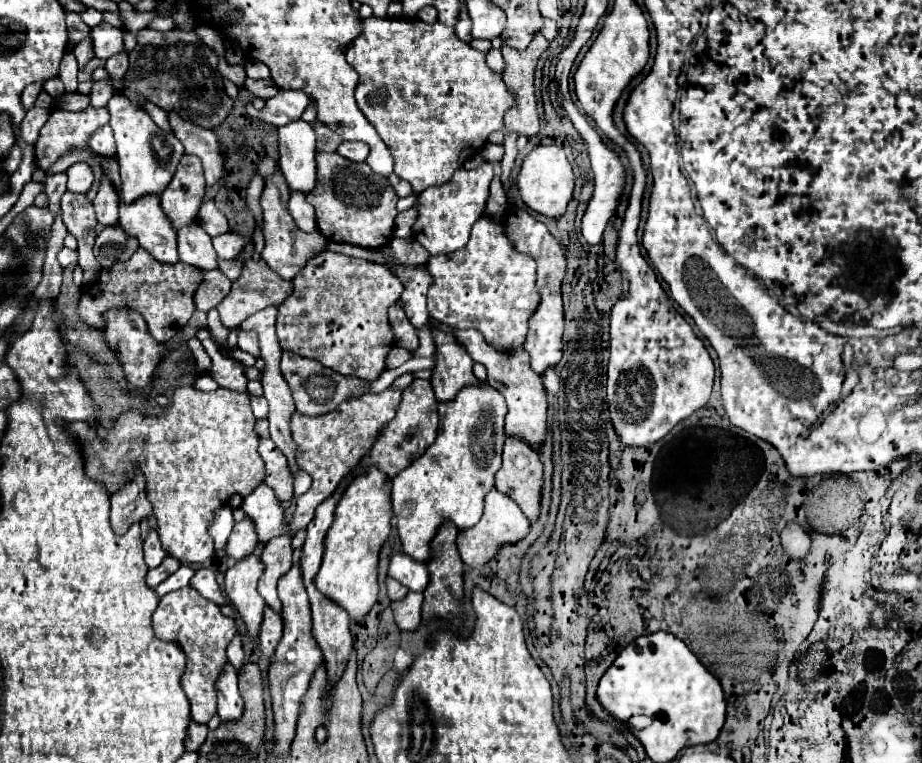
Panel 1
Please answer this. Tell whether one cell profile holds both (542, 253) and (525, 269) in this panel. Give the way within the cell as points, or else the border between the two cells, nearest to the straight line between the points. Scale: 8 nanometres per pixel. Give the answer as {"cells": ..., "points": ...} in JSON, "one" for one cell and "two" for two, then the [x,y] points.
{"cells":"two","points":[[513,243],[514,248],[517,248],[517,251],[530,255],[536,261],[536,288],[539,294]]}

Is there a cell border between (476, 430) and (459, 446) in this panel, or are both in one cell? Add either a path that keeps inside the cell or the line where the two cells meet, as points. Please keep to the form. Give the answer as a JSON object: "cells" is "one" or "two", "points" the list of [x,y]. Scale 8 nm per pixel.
{"cells":"one","points":[[464,436]]}

